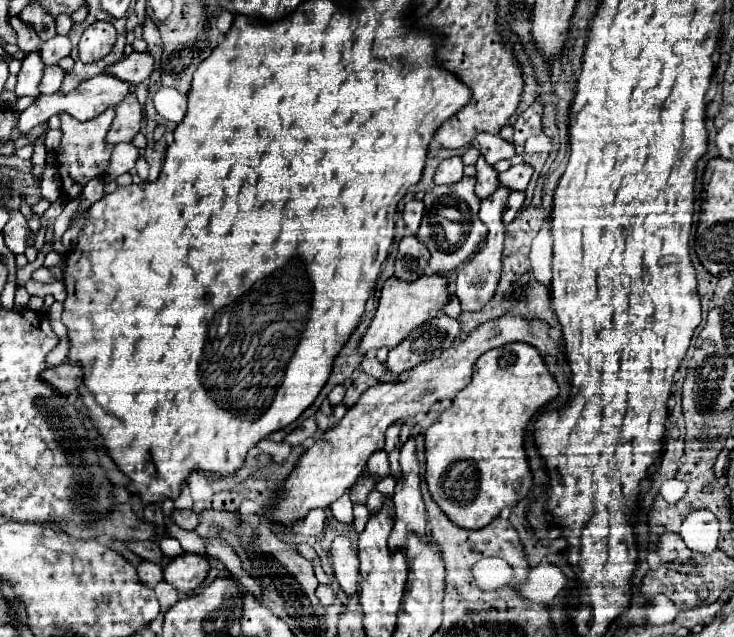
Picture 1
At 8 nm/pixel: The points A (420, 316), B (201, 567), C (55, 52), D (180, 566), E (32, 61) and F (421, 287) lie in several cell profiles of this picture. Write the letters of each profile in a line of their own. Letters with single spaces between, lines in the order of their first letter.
A F
B D
C
E

